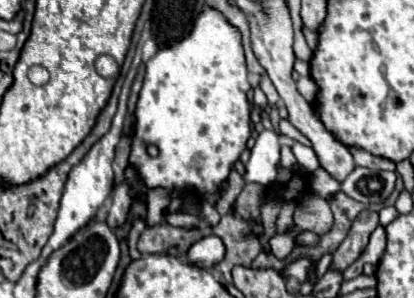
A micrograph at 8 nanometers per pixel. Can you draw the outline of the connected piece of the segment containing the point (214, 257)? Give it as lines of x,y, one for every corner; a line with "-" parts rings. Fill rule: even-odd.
208,235
198,239
188,249
188,263
198,265
202,269
214,269
224,259
226,247
218,235

